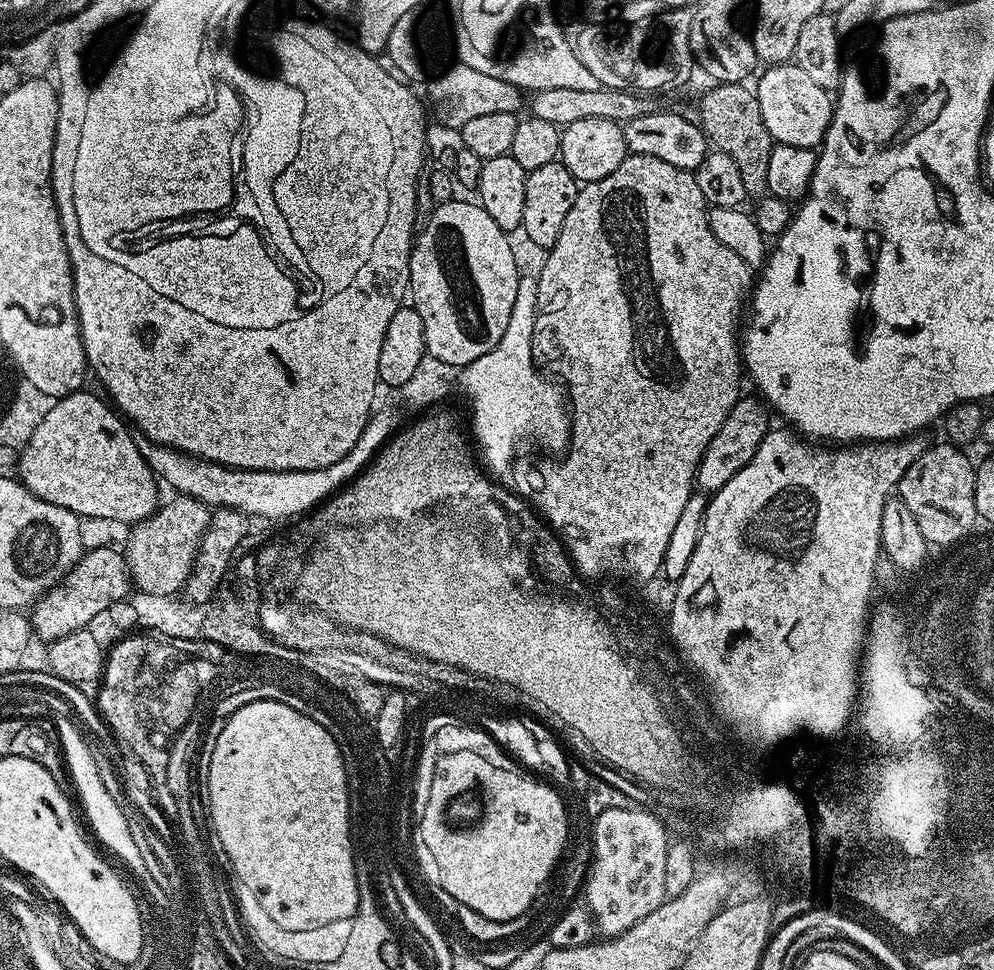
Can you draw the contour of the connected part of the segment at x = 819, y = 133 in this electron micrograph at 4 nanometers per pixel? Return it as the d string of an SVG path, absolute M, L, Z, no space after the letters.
M794 62L774 64L763 70L764 73L759 73L760 81L754 84L754 91L762 121L775 143L819 149L832 121L834 100L830 92L818 86L809 74Z

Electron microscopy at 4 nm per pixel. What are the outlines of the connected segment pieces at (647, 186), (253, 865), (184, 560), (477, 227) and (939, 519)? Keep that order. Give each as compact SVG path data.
M629 154L614 174L606 174L606 178L584 184L577 191L574 206L570 206L570 214L566 214L566 222L562 222L562 234L558 234L558 242L547 249L545 265L536 276L532 354L537 365L544 366L549 360L560 367L570 401L570 439L562 456L564 461L556 465L552 458L548 458L545 465L538 469L540 480L544 483L544 493L538 497L538 503L547 511L551 521L571 537L574 562L595 578L621 576L624 580L647 582L658 576L664 566L670 536L687 500L694 493L696 471L702 454L742 396L742 340L738 333L742 328L746 301L754 287L754 272L746 266L746 262L742 262L742 258L738 258L738 254L734 254L734 250L730 250L730 246L722 246L722 242L714 238L708 210L709 205L704 203L702 190L698 190L698 182L689 169L670 166L670 162L662 162L662 158Z
M273 700L250 702L249 705L242 706L234 715L223 721L220 730L212 744L212 757L208 760L206 796L208 792L208 812L212 815L216 840L220 843L221 850L228 855L237 878L252 891L254 900L264 900L268 912L272 912L272 916L276 916L280 924L288 924L288 928L312 928L312 924L323 926L328 922L338 922L340 918L351 920L357 914L359 890L356 885L353 836L349 820L348 776L338 742L321 724L314 722L314 718Z
M176 494L171 498L171 502L159 505L155 512L133 525L124 545L129 577L139 593L177 595L190 576L202 536L210 523L209 505L188 495Z
M459 198L436 204L415 233L408 279L410 304L422 317L427 355L438 358L438 362L462 369L482 358L482 354L490 354L490 350L502 342L502 334L506 334L506 326L510 326L510 314L522 283L521 271L510 252L507 236L508 233L500 229L498 222L494 222L479 203L467 204Z
M943 442L925 447L924 452L906 470L900 479L898 497L906 504L929 545L951 549L973 535L972 527L978 524L974 490L976 489L976 468L968 461L963 447Z

